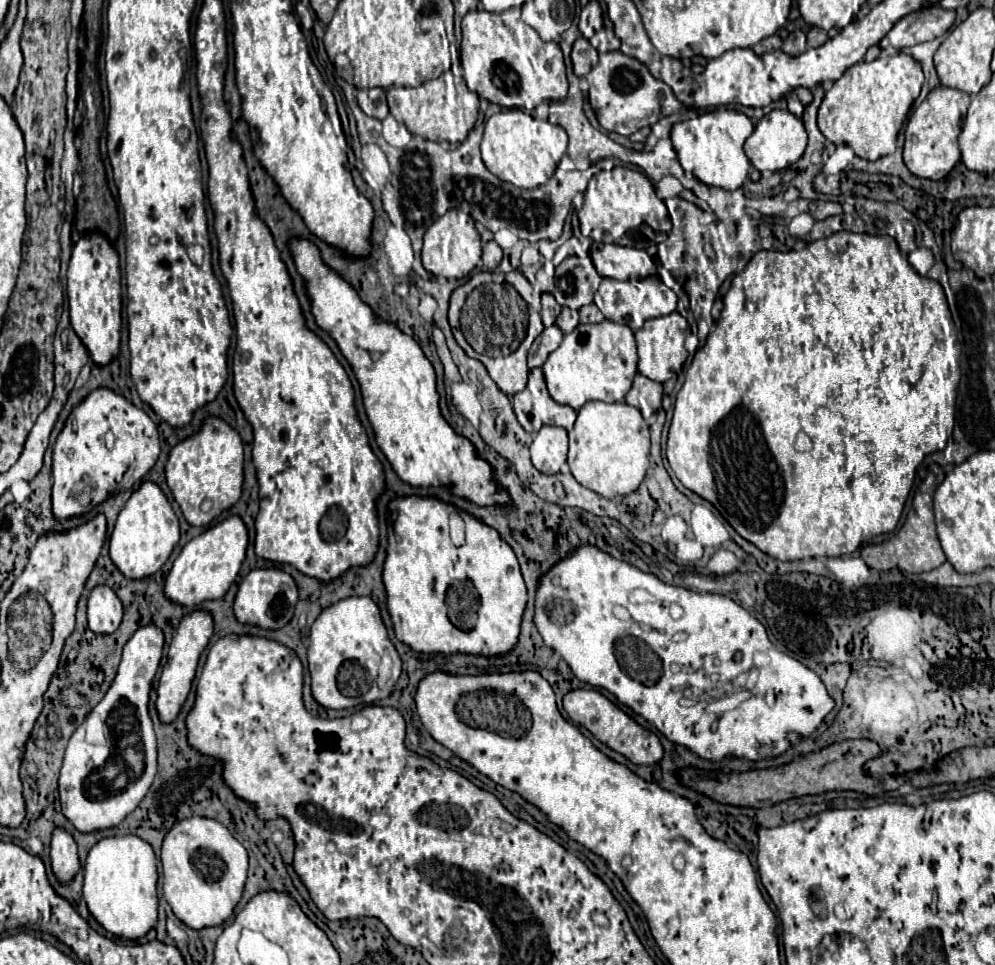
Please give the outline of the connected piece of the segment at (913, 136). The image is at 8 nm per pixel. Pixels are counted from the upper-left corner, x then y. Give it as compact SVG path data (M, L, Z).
M936 86L926 96L926 100L910 114L906 124L904 162L912 174L930 180L944 180L948 172L960 162L958 136L968 104L970 104L970 94L948 86Z

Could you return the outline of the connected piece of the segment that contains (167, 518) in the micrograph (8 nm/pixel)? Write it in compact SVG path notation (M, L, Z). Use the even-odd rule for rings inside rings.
M142 482L142 486L134 490L130 500L118 514L114 532L110 536L110 558L114 560L118 570L130 580L152 576L170 558L178 540L180 526L168 498L154 482Z

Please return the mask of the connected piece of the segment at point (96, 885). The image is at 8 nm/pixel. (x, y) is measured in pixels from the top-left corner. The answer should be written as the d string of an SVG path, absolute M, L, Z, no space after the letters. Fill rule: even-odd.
M114 836L100 840L86 858L84 900L96 922L110 934L124 940L138 940L148 934L158 918L156 856L148 842L138 836Z

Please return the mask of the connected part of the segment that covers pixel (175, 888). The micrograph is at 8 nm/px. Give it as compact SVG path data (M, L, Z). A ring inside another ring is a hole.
M192 816L174 824L162 844L162 872L164 872L164 898L176 918L188 928L202 930L224 924L234 906L240 902L248 874L248 852L216 820Z

